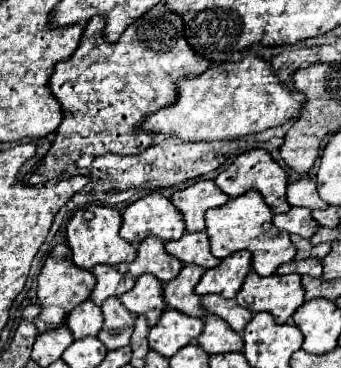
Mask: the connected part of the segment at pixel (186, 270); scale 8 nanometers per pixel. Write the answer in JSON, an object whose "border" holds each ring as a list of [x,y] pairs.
{"border":[[[185,265],[181,273],[165,285],[165,301],[169,307],[183,311],[191,317],[207,317],[205,307],[201,305],[201,297],[195,293],[197,281],[203,277],[205,269],[199,265]]]}

